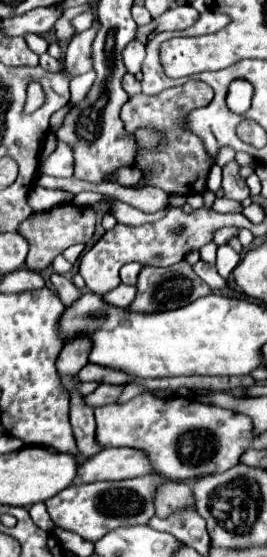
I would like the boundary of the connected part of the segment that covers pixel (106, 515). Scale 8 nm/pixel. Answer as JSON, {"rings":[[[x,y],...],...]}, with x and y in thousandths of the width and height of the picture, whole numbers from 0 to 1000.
{"rings":[[[584,853],[457,860],[457,864],[367,864],[330,871],[262,871],[172,899],[195,935],[240,950],[292,957],[322,971],[367,971],[390,957],[472,946],[539,943],[577,928],[577,878],[599,867]]]}

